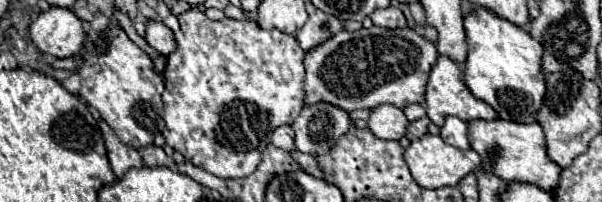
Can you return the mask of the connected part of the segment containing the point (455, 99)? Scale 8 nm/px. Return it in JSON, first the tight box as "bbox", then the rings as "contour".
{"bbox":[424,55,498,127],"contour":[[[440,55],[438,61],[436,61],[436,65],[432,67],[432,73],[430,73],[430,79],[428,79],[426,85],[424,106],[427,117],[430,117],[430,121],[436,123],[438,127],[444,123],[444,117],[448,117],[448,115],[460,117],[462,121],[476,121],[476,119],[490,121],[490,119],[498,117],[496,111],[488,103],[476,99],[470,93],[470,89],[464,85],[464,77],[462,77],[460,65],[454,63],[452,59],[444,57],[444,55]]]}

